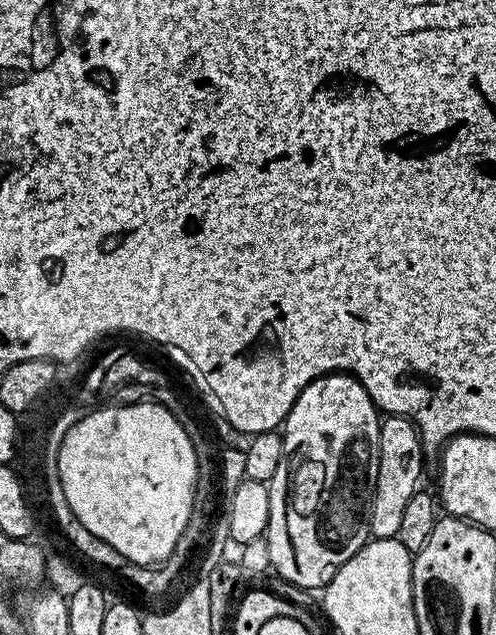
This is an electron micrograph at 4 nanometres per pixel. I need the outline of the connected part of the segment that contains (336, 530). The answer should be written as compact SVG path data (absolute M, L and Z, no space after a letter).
M334 372L331 376L319 376L317 380L312 380L304 387L302 394L294 402L290 414L285 418L282 425L282 435L284 445L282 446L282 462L278 462L278 470L274 470L274 478L267 483L268 493L273 498L270 506L270 518L268 519L268 530L266 541L269 548L269 558L272 564L271 569L278 572L279 576L286 581L306 590L317 590L327 587L333 580L334 574L358 550L363 548L370 539L372 527L370 526L370 514L372 513L372 499L376 493L376 483L378 482L378 434L380 433L380 422L382 416L376 404L370 398L370 394L351 374Z

